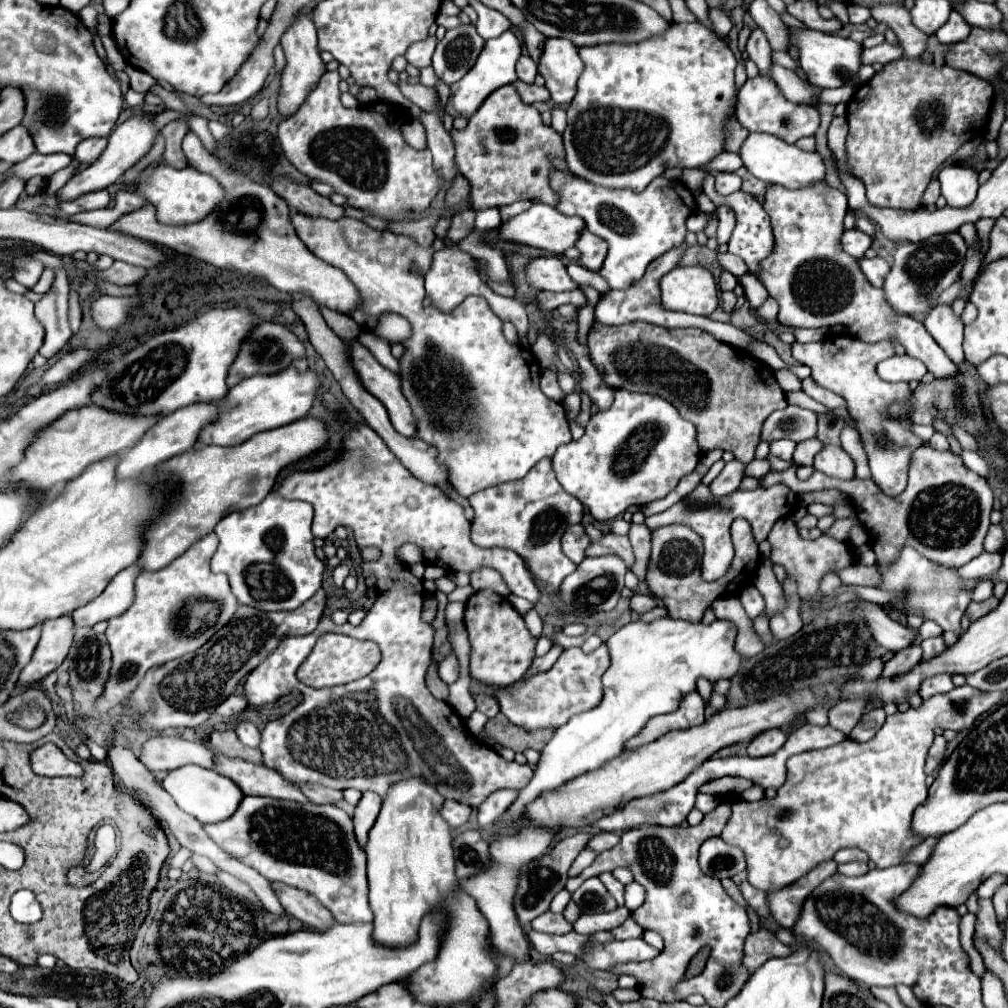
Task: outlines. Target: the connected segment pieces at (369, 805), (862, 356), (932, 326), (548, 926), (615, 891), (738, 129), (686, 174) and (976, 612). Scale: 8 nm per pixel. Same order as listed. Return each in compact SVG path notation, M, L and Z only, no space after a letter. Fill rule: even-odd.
M365 792L363 798L359 800L359 804L355 806L353 826L355 826L357 844L361 848L365 848L365 844L367 844L367 832L375 824L375 818L379 816L379 810L381 810L381 798L377 798L377 794L373 794L373 792Z
M847 332L839 334L827 334L825 340L809 342L809 344L791 344L791 356L799 362L811 368L811 378L843 396L849 404L849 414L857 424L857 432L861 436L863 448L869 458L869 468L873 474L873 482L885 492L887 496L897 496L907 486L907 468L909 468L909 454L913 452L913 446L921 446L923 440L911 434L911 422L905 418L891 418L885 414L885 408L897 400L905 400L911 396L911 388L905 382L885 382L877 376L875 366L893 356L891 342L863 342Z
M935 306L923 320L923 326L929 334L933 334L933 340L945 350L945 354L957 364L963 366L965 354L963 354L963 322L957 320L951 312L951 306Z
M545 912L541 916L537 916L531 922L531 928L537 932L547 932L547 934L565 934L573 930L573 924L569 924L563 914L555 914L555 912Z
M605 872L599 876L601 882L605 884L605 888L611 892L611 896L617 900L619 906L625 906L625 886L611 874L611 872Z
M733 120L731 124L729 124L729 132L727 132L727 140L725 140L725 148L729 150L729 152L737 152L739 150L739 146L743 144L743 140L749 136L749 132L737 122L737 120Z
M683 170L683 176L681 180L687 184L687 188L691 192L701 192L701 180L705 178L705 172L703 170Z
M995 596L987 598L985 602L971 602L971 604L969 604L969 608L965 610L965 616L963 616L963 630L967 630L967 628L969 628L969 624L971 624L971 622L975 622L977 618L981 618L983 614L991 612L997 604L999 604L999 600L997 600Z

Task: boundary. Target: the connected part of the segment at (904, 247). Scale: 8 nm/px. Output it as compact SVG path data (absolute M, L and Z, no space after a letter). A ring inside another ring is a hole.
M959 232L935 234L923 242L901 244L895 250L891 272L885 278L883 290L887 294L887 302L909 316L927 314L933 308L935 298L957 280L957 274L965 262L965 250L967 244Z

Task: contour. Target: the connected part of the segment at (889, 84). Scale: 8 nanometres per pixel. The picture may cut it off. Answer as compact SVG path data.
M921 56L901 58L875 72L847 104L849 166L865 184L867 200L879 208L919 208L931 174L965 142L985 134L993 96L989 82L947 64L935 66Z

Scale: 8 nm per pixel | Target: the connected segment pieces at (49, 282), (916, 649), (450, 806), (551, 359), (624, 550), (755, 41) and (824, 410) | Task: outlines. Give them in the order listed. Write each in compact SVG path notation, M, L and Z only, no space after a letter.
M45 270L45 272L43 272L43 276L41 276L41 280L33 286L33 292L39 292L39 294L47 292L47 290L53 286L53 280L55 280L53 270Z
M913 642L911 646L899 650L899 652L885 664L883 676L897 676L897 674L901 674L901 672L905 672L905 670L911 670L911 668L921 660L921 656L923 656L921 646L919 646L917 642Z
M445 800L443 808L441 808L441 816L443 816L443 820L445 820L451 828L457 828L457 826L465 824L467 818L469 818L469 814L471 814L471 808L465 806L465 804L459 804L459 802L449 802L449 800Z
M545 334L539 336L537 342L531 346L531 350L533 350L533 354L537 356L537 360L539 360L539 364L543 368L549 368L549 366L557 364L557 360L555 360L555 344L553 344L553 340L549 336L545 336Z
M603 534L603 538L599 542L591 542L587 556L605 556L605 554L613 554L625 560L625 564L631 568L635 562L631 544L627 540L627 536L615 536L615 534Z
M755 28L747 40L747 54L749 58L759 66L761 74L769 74L769 66L771 66L771 46L763 34L761 28Z
M787 392L787 402L789 402L789 404L799 404L799 406L803 406L803 408L809 408L809 410L817 412L817 414L833 414L833 410L829 410L827 406L815 402L813 398L809 398L809 396L803 394L803 392Z

